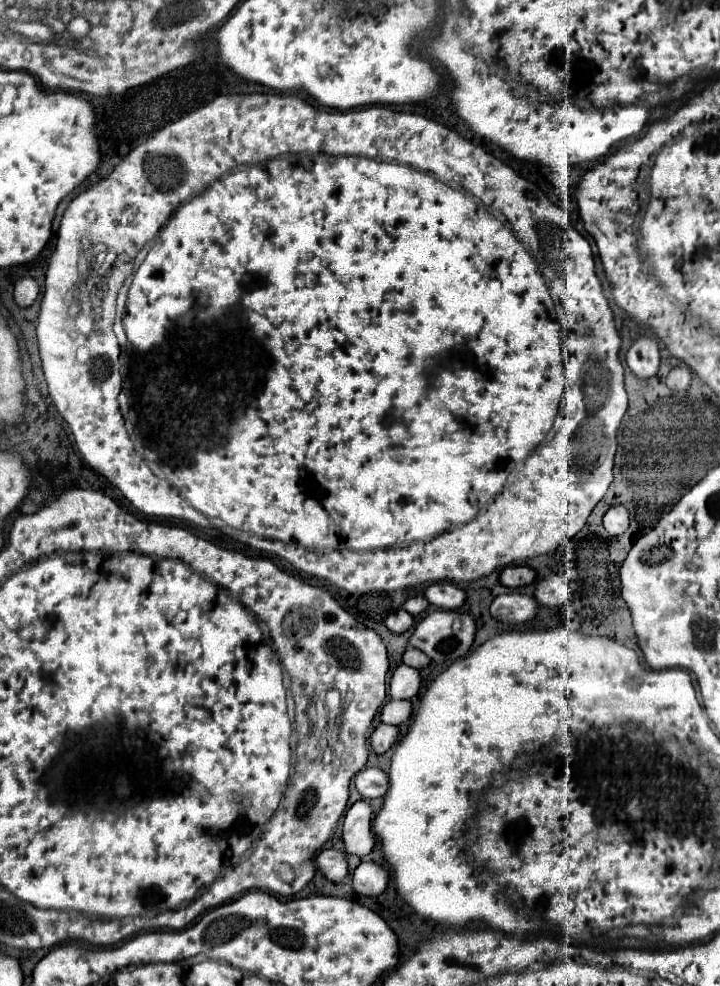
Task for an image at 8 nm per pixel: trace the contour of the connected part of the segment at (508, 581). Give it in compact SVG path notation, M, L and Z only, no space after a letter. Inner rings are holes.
M513 565L513 567L503 569L499 581L501 581L501 585L515 589L515 587L523 587L523 585L533 583L535 577L537 577L535 569L531 569L527 565Z

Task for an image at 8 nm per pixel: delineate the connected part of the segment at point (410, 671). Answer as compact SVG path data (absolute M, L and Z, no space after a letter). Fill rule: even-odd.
M399 665L391 677L389 691L393 699L413 699L421 687L421 675L409 665Z

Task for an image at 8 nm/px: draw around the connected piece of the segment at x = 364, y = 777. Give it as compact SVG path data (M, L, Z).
M365 767L355 775L355 787L363 799L375 799L387 793L389 779L379 767Z

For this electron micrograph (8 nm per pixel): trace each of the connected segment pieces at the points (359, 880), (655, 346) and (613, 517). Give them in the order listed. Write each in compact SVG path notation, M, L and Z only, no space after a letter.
M375 861L361 863L353 871L353 887L361 895L369 895L369 897L381 895L385 891L387 883L389 883L389 869L385 869L383 865L379 865Z
M639 335L627 351L627 365L637 379L651 379L659 371L659 343L651 335Z
M613 505L603 517L603 527L609 535L621 535L629 527L629 511L623 505Z

